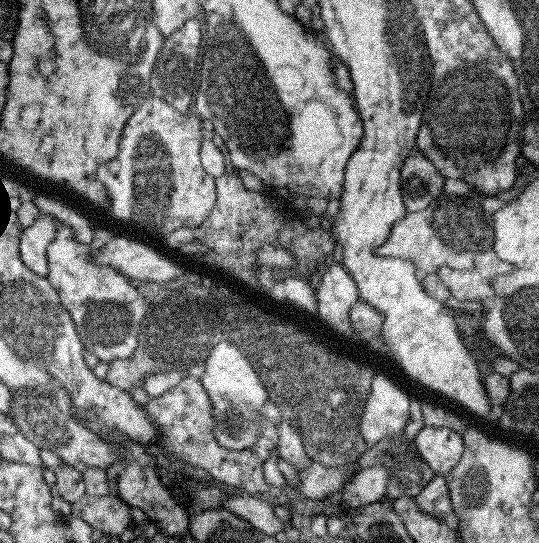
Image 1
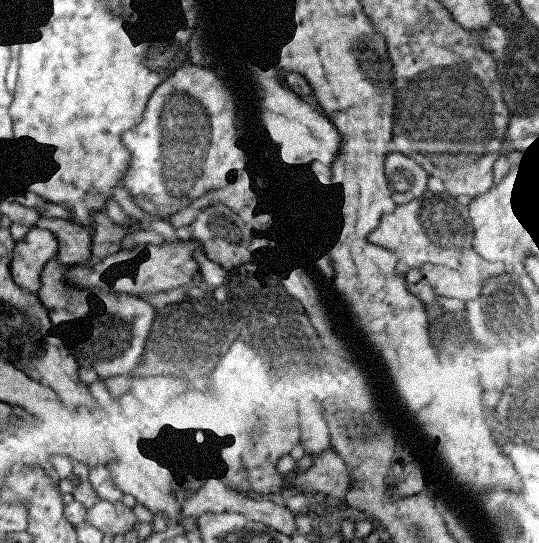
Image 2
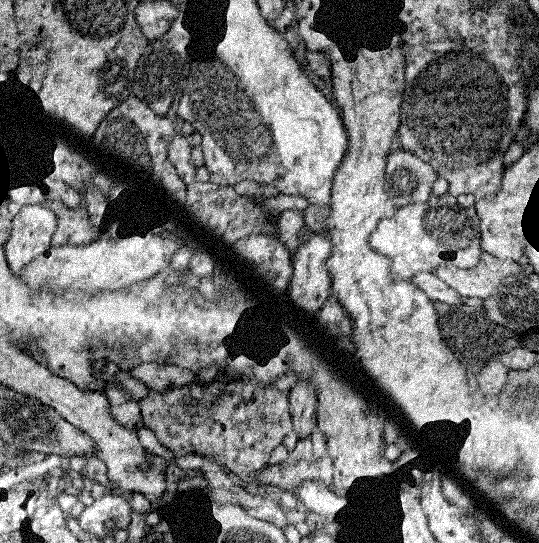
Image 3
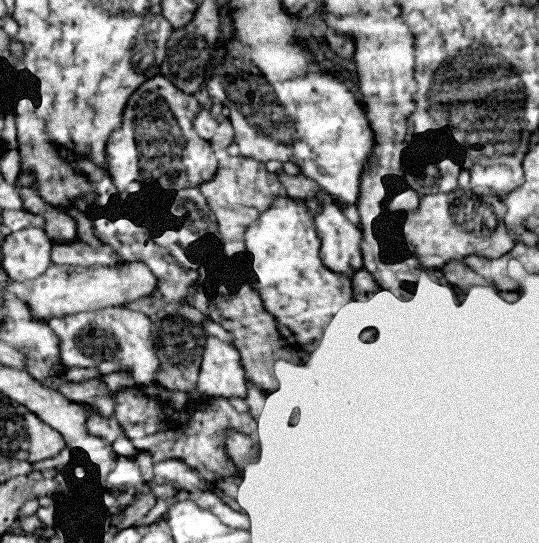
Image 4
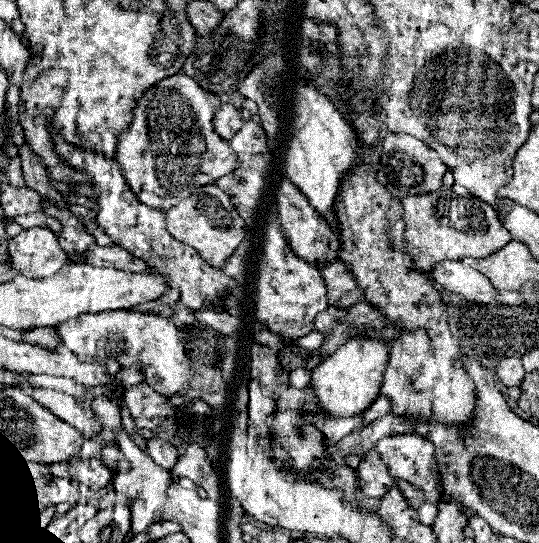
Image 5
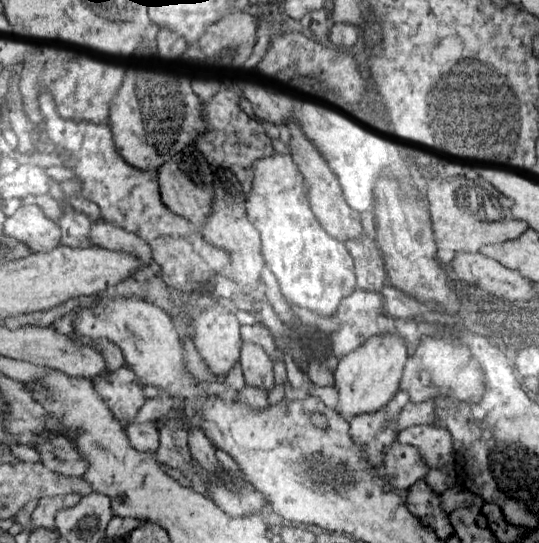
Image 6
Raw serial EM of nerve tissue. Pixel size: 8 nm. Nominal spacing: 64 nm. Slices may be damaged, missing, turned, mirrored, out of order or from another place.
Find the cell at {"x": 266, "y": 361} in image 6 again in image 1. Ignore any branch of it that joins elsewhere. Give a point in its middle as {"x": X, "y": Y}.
{"x": 290, "y": 448}

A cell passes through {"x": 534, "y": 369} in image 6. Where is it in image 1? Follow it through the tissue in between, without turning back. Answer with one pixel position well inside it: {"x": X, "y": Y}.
{"x": 498, "y": 388}

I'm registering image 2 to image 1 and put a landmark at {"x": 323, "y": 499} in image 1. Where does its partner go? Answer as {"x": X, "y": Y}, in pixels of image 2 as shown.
{"x": 352, "y": 500}

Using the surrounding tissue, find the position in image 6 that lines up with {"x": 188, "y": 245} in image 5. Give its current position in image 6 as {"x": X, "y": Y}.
{"x": 174, "y": 217}

